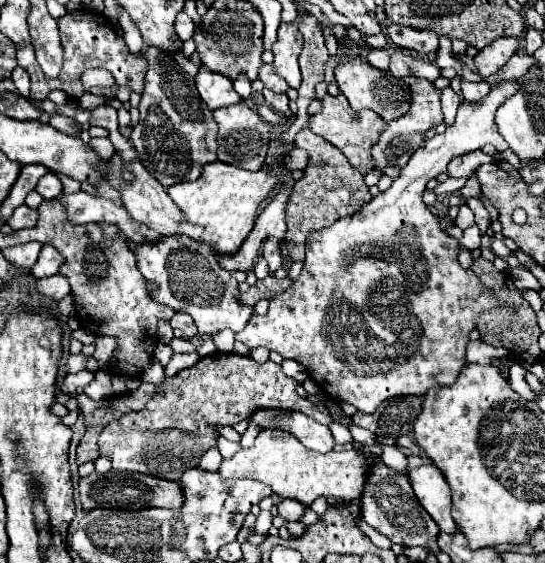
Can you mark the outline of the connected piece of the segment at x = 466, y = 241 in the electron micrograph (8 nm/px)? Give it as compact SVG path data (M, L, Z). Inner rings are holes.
M472 225L472 227L464 229L464 235L462 235L462 239L460 239L460 245L466 247L466 249L470 249L470 251L474 251L474 249L480 247L480 239L482 239L480 229L478 229L476 225Z

